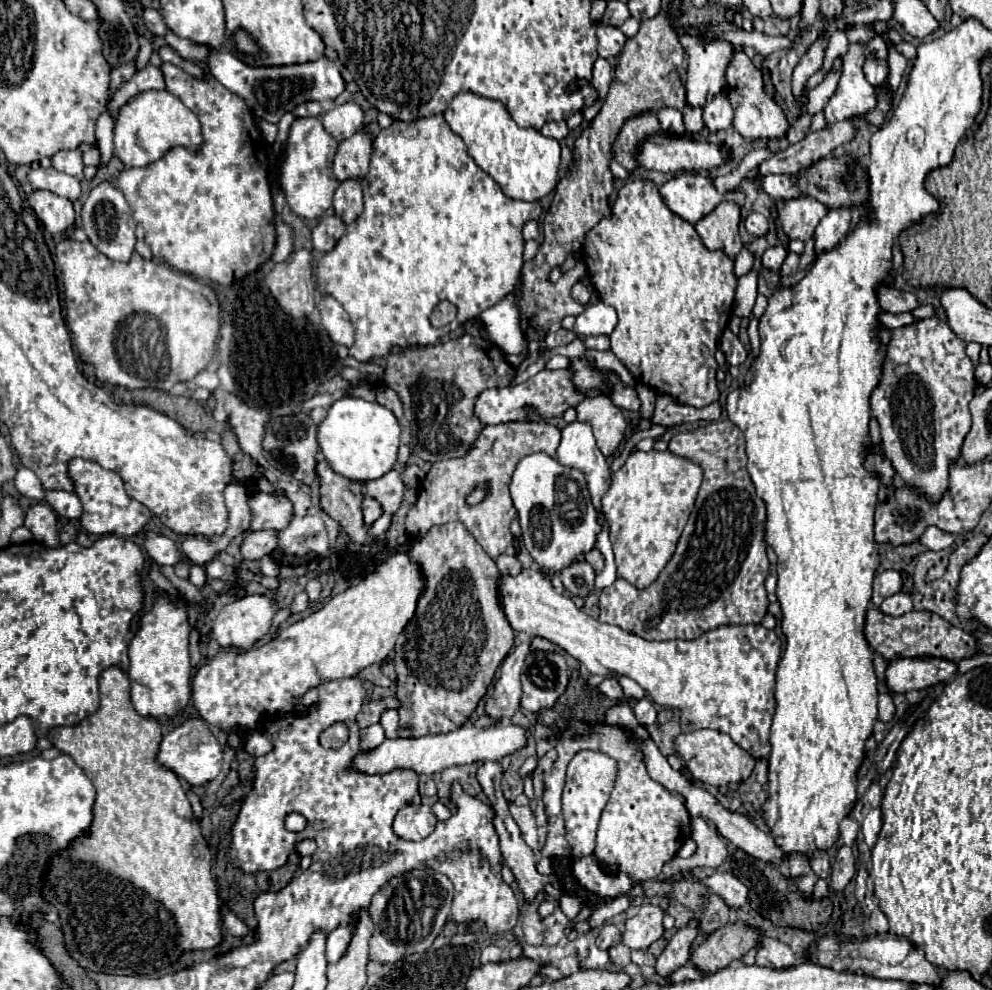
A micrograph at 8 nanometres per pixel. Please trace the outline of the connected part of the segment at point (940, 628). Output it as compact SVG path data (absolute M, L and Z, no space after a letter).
M870 608L866 612L866 624L864 624L864 636L866 642L880 652L886 660L892 658L916 658L916 656L938 656L948 658L952 662L958 662L962 658L968 658L976 654L976 638L962 628L952 626L938 614L930 612L908 612L906 616L886 616L878 608Z

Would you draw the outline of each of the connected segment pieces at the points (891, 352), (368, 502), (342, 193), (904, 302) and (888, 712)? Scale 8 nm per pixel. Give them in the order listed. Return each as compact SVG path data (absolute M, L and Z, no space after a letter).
M936 316L916 320L902 328L890 328L890 342L886 344L886 358L882 362L882 378L870 396L872 416L880 424L884 456L892 462L898 476L930 502L938 502L944 496L950 464L960 456L960 446L970 430L968 404L974 398L976 380L974 364L966 356L964 348L966 342Z
M364 498L362 500L362 514L364 514L364 522L372 524L380 514L382 514L382 506L374 500L374 498Z
M344 180L334 192L332 208L344 224L350 224L362 212L362 186L358 180Z
M880 284L876 288L876 296L878 296L878 304L882 310L888 310L892 314L900 314L900 312L912 312L918 306L918 300L912 292L904 292L904 290L896 290L890 284Z
M880 694L880 702L878 702L878 710L880 710L880 714L878 714L878 718L886 724L886 722L890 722L892 720L892 716L894 716L894 712L896 712L896 708L894 708L894 702L892 702L892 696L890 694Z

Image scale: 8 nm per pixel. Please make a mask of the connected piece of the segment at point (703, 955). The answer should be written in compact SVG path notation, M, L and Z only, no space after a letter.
M726 924L714 930L692 954L692 964L708 974L726 968L732 960L742 958L750 948L758 946L762 932L746 924Z

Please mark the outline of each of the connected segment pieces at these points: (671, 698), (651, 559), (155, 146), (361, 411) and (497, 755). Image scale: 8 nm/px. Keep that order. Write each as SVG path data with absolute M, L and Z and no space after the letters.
M528 568L518 576L502 576L502 610L516 632L528 636L542 636L564 648L580 664L588 668L590 674L620 674L636 680L646 694L660 706L678 708L682 712L682 732L694 732L700 728L712 728L728 734L740 748L750 752L754 758L766 758L770 754L770 724L776 710L774 700L774 674L782 652L782 642L774 630L766 630L762 624L746 626L718 626L704 632L694 640L644 640L632 632L626 632L614 624L604 624L582 610L576 608L570 596L558 594L550 580L538 570Z
M668 450L632 452L628 456L626 464L612 476L608 492L602 496L602 510L610 522L618 576L636 588L646 588L658 578L676 550L682 528L694 508L700 482L700 466Z
M148 90L136 94L122 106L114 124L114 152L126 166L148 166L162 158L168 150L182 146L192 152L202 148L202 132L198 116L168 90Z
M344 396L336 400L332 408L328 410L328 416L324 418L324 422L318 426L318 446L320 446L322 456L328 460L334 472L354 482L370 482L390 472L392 466L396 464L398 442L400 442L400 426L398 426L396 416L388 408L380 406L378 402L366 402L366 400L352 398L352 396Z
M464 724L446 734L430 734L422 738L392 738L384 740L378 748L368 752L360 752L350 762L350 770L362 774L386 774L392 770L414 770L416 774L436 774L444 768L468 764L468 762L486 762L486 760L502 760L504 756L514 754L516 750L526 746L526 730L514 724L498 724L490 728L478 728L474 724Z

